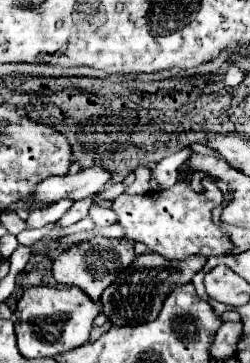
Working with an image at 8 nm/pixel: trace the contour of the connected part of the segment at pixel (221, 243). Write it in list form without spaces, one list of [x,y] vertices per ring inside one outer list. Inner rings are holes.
[[[178,180],[178,182],[176,182],[176,184],[172,186],[172,188],[166,188],[166,190],[158,190],[158,192],[148,192],[148,194],[144,194],[144,196],[120,194],[120,196],[118,196],[118,198],[116,198],[114,202],[112,202],[112,206],[110,206],[110,208],[112,208],[114,212],[116,212],[116,216],[118,216],[118,224],[120,224],[122,228],[124,228],[124,236],[126,236],[126,238],[130,238],[130,240],[133,240],[135,242],[144,243],[145,245],[150,247],[150,251],[162,254],[162,256],[164,256],[166,260],[186,260],[188,256],[196,256],[196,254],[203,255],[205,257],[226,256],[226,254],[230,254],[230,252],[232,252],[232,248],[234,248],[234,246],[232,246],[232,240],[230,240],[230,236],[224,236],[224,234],[222,234],[222,230],[220,230],[220,226],[218,226],[218,224],[216,224],[216,222],[212,220],[212,210],[220,205],[223,202],[224,198],[222,192],[220,191],[220,189],[218,189],[218,187],[210,182],[208,182],[208,184],[212,185],[213,190],[209,189],[208,192],[206,192],[205,190],[204,193],[196,192],[196,190],[194,190],[194,188],[190,186],[190,180],[188,180],[188,182],[186,182],[186,180]]]

